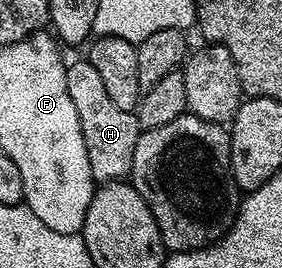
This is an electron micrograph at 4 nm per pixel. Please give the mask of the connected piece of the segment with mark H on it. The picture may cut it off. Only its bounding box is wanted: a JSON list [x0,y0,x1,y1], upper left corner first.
[66,61,141,183]

